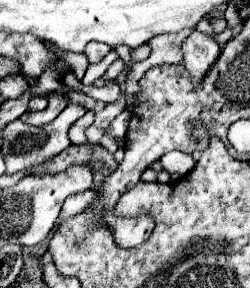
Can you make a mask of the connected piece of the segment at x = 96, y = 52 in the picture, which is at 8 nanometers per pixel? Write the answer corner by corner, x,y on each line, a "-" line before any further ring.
89,42
85,52
87,52
87,56
93,58
93,64
95,64
109,52
109,48
107,48
107,44
101,44
101,42

